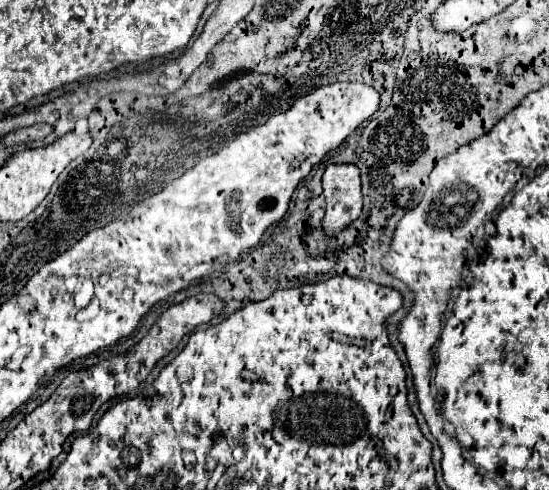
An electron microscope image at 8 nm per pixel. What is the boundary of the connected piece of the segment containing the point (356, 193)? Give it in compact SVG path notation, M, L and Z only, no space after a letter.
M331 164L323 172L323 190L327 198L323 232L333 236L349 228L361 214L363 194L359 168L353 164Z

